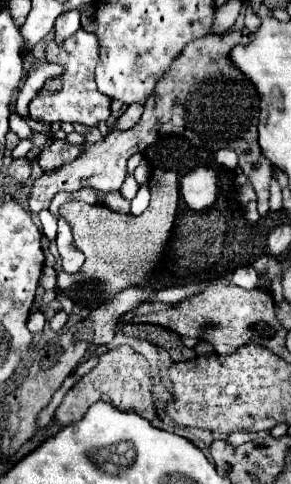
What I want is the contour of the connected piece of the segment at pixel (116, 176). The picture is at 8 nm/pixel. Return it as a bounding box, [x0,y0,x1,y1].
[29,30,271,216]

